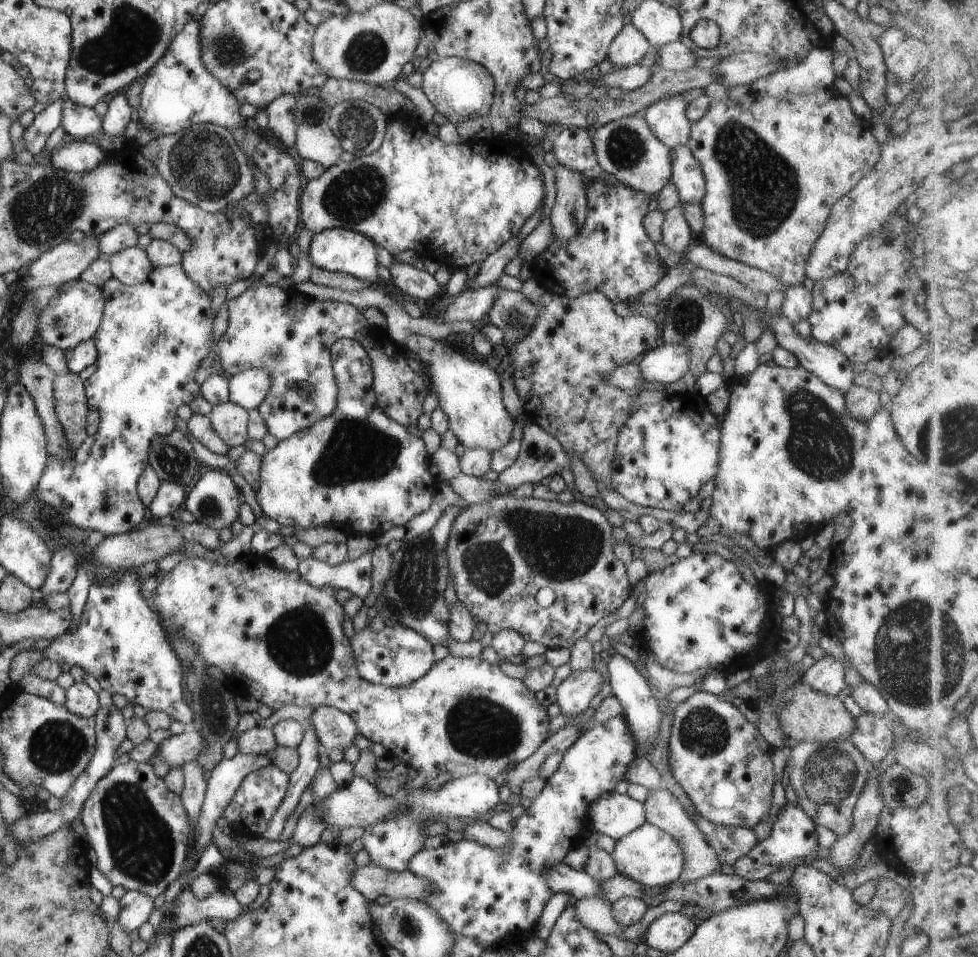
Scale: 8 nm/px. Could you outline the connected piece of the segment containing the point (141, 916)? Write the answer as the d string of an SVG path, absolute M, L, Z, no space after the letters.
M127 890L119 899L119 904L117 919L120 926L126 930L126 934L147 923L154 910L154 900L137 890Z

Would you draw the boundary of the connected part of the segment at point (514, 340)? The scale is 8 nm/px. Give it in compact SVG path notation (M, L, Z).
M501 289L488 310L486 320L495 324L504 332L502 345L509 352L528 332L534 328L534 322L540 314L540 308L520 291Z

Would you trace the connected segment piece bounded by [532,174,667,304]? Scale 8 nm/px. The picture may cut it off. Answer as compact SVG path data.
M594 176L586 186L587 196L586 222L576 238L562 242L556 240L552 234L551 242L540 256L532 262L533 277L542 288L557 293L558 296L576 298L587 292L598 291L607 296L614 304L626 302L638 304L641 295L654 288L665 276L667 268L656 251L655 242L650 240L648 232L642 225L647 212L654 206L650 195L634 190L626 185L605 183L601 176Z

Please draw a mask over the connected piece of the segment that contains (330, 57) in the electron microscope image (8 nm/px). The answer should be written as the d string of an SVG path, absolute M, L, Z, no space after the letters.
M378 3L362 14L334 15L316 27L312 58L330 77L386 86L409 71L422 32L422 19L392 3Z

